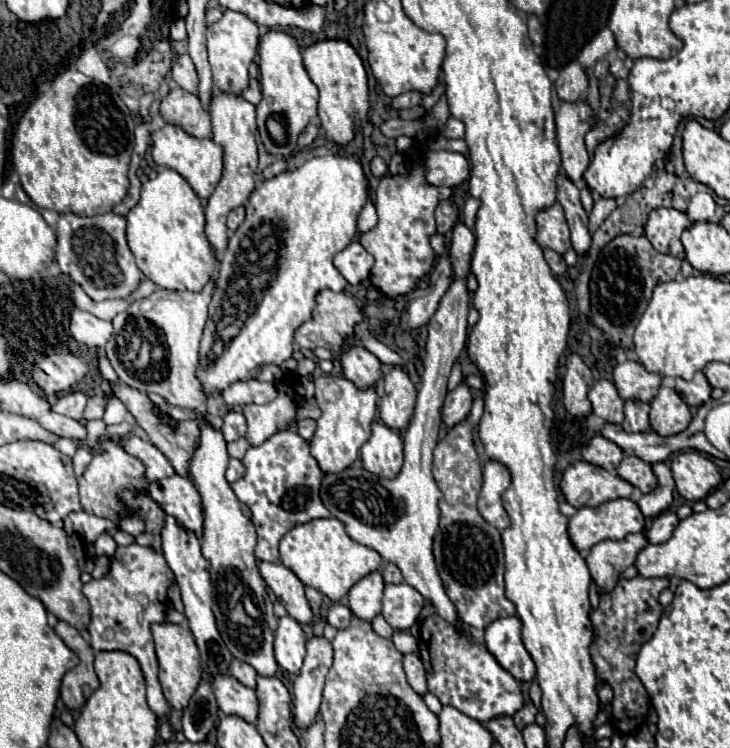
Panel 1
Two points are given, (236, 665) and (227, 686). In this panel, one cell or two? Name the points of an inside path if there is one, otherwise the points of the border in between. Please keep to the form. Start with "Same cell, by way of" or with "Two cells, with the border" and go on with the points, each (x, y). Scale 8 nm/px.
Two cells, with the border (229, 673), (234, 678), (237, 678), (237, 681), (244, 684), (244, 686), (255, 689)

